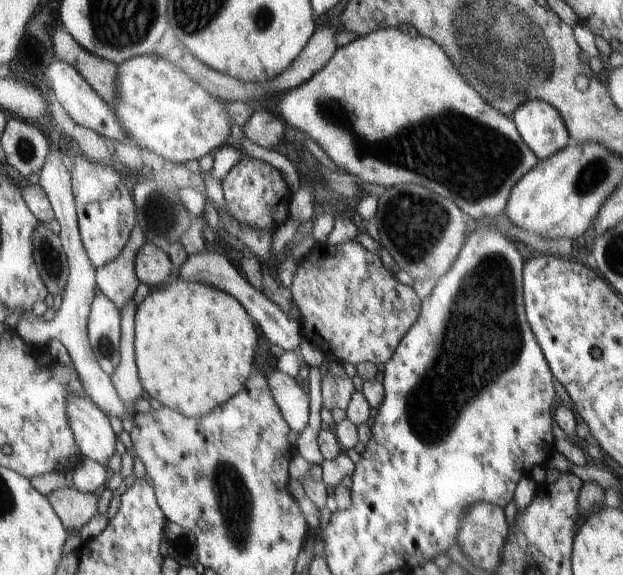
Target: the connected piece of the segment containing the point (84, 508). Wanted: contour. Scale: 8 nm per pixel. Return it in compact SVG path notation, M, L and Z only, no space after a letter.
M74 486L51 491L50 501L56 515L68 533L78 531L98 513L98 498L94 493L82 493Z

